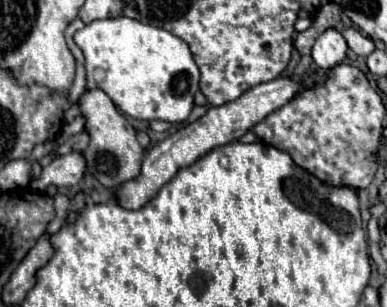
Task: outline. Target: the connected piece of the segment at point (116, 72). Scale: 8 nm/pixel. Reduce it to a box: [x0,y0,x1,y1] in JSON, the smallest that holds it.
[74,16,200,124]

